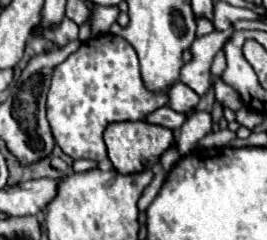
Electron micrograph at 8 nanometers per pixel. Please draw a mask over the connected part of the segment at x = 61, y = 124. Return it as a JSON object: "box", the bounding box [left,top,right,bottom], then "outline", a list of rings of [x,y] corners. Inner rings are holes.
{"box":[46,34,168,164],"outline":[[[102,34],[70,54],[62,64],[52,70],[52,84],[46,100],[46,114],[54,140],[64,154],[74,160],[86,158],[104,164],[108,160],[102,132],[112,122],[144,120],[144,116],[168,104],[168,96],[152,96],[144,88],[140,64],[134,48],[120,36]]]}

